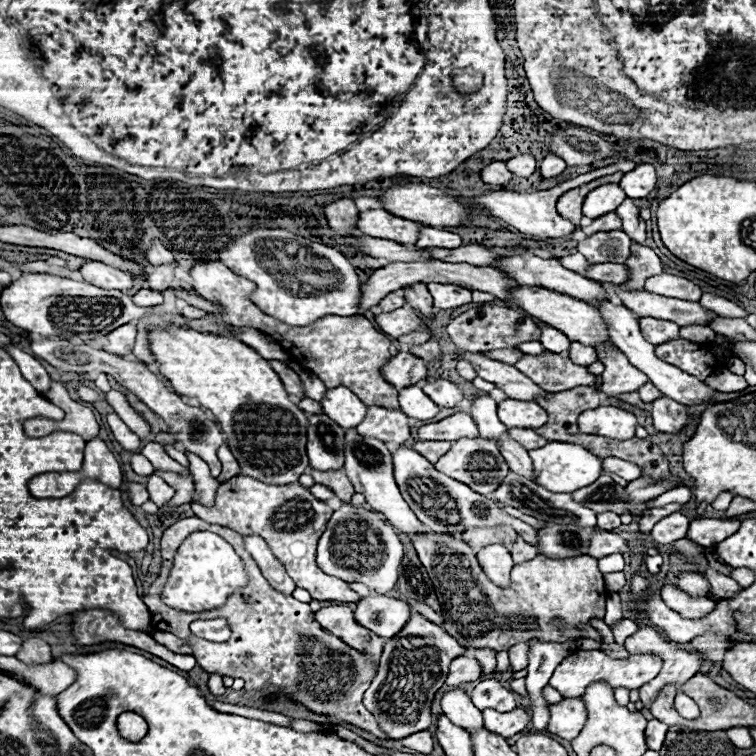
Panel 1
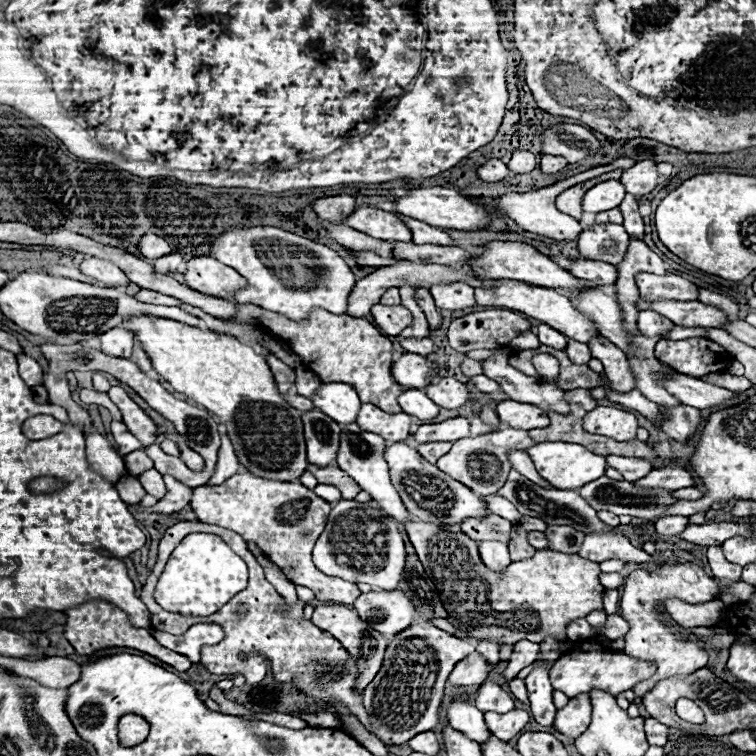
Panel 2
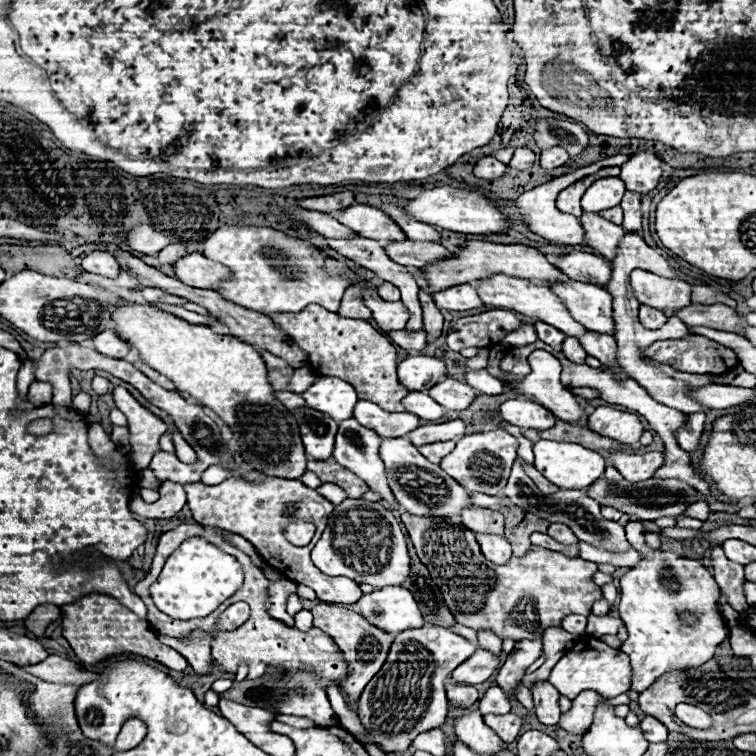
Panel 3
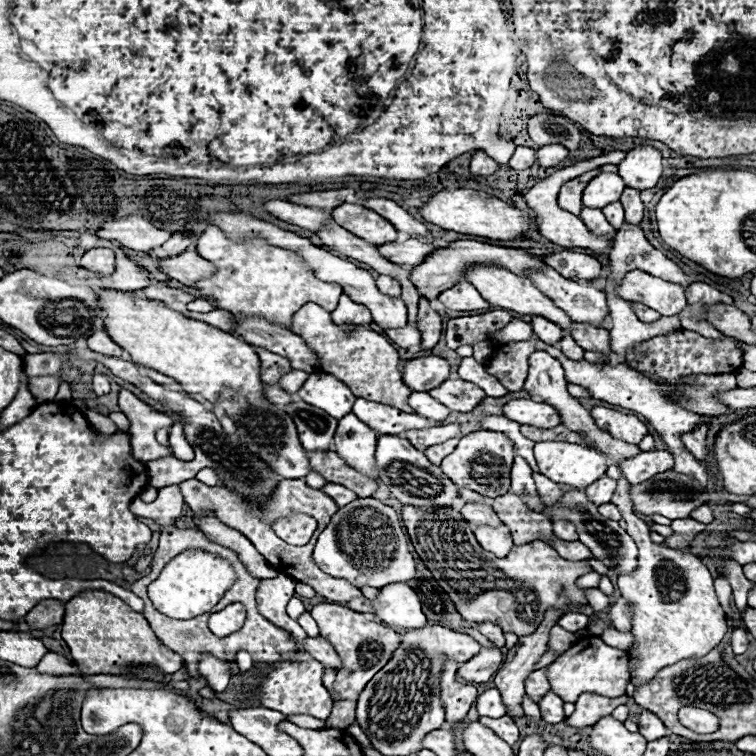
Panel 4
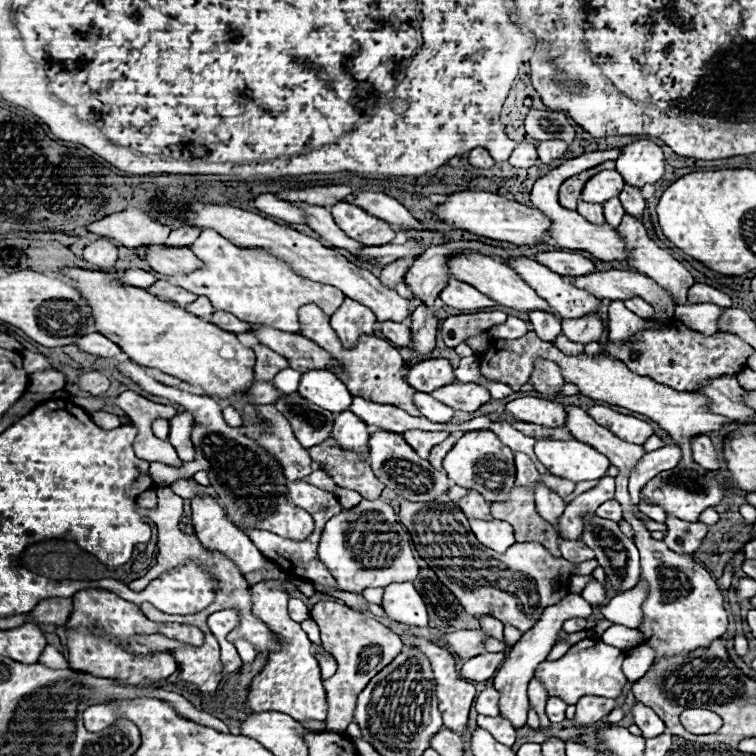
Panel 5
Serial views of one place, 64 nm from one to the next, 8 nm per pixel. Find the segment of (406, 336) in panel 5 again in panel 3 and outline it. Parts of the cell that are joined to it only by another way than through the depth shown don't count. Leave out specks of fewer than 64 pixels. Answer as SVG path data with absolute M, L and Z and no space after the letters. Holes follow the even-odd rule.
M398 330L398 332L388 332L392 342L408 352L420 352L426 348L426 332L408 332L408 330Z

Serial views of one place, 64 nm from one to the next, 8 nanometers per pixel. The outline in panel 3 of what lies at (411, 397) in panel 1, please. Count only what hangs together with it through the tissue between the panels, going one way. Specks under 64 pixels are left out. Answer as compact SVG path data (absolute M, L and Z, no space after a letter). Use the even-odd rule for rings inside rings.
M408 392L408 396L402 400L408 412L420 416L422 420L436 420L446 414L446 408L436 404L426 392Z

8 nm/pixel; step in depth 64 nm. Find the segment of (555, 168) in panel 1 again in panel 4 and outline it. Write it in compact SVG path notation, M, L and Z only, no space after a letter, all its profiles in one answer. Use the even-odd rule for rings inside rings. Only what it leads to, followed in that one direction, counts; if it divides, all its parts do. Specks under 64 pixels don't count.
M546 144L546 146L540 146L540 150L538 150L538 164L544 166L544 168L550 168L550 166L556 166L566 156L568 156L566 146L562 146L562 144Z

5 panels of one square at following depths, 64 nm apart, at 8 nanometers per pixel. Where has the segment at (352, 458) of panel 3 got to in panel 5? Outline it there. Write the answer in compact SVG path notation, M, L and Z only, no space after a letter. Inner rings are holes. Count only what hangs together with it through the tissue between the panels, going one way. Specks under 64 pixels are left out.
M346 410L346 412L336 414L332 438L338 440L338 444L346 450L366 454L370 430L366 424L362 424L362 420L358 420L358 416L354 416L350 410Z

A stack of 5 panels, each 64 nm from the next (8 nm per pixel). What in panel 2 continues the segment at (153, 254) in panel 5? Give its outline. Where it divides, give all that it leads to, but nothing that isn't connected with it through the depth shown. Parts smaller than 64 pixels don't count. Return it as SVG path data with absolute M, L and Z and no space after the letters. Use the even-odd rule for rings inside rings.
M194 256L186 262L184 270L184 280L190 288L210 294L210 296L220 296L230 302L234 302L234 292L238 288L244 288L246 282L238 272L232 268L216 262L210 256Z

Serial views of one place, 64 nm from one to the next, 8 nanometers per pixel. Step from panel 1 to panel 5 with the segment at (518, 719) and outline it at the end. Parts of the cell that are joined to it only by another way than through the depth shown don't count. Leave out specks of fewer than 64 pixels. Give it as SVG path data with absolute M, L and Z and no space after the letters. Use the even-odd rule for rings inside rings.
M480 714L480 716L478 716L478 726L480 726L480 728L486 728L500 744L512 746L514 740L516 740L516 730L514 730L514 726L512 726L508 720L500 718L500 716L492 718L492 716L482 716L482 714Z

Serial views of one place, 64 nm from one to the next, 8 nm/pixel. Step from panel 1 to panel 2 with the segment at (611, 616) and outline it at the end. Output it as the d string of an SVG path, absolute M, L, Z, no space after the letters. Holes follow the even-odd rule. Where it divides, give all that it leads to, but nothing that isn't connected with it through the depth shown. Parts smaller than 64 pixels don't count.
M606 588L604 592L604 610L608 614L614 614L618 610L618 600L620 600L620 594L616 588Z

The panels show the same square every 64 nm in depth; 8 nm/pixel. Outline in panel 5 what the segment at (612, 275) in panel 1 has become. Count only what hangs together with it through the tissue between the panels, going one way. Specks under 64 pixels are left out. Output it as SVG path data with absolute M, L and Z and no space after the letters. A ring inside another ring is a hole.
M538 252L534 254L534 260L546 268L550 268L552 272L558 272L560 276L584 276L590 272L596 272L592 260L582 258L578 254L572 252Z

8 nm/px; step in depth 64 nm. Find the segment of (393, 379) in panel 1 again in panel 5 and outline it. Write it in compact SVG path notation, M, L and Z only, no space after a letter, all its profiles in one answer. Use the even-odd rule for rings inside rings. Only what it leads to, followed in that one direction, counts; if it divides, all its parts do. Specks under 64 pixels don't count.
M430 358L414 364L406 376L408 384L418 392L434 392L446 384L458 382L454 376L454 368L444 358Z

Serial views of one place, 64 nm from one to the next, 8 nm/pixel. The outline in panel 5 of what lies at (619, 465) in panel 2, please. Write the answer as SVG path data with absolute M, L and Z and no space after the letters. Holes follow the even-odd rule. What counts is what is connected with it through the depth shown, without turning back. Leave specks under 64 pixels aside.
M668 444L664 448L658 448L654 452L648 452L634 468L630 474L630 496L632 506L638 505L642 486L646 486L648 480L658 476L658 472L676 468L678 462L682 460L682 450L676 444Z

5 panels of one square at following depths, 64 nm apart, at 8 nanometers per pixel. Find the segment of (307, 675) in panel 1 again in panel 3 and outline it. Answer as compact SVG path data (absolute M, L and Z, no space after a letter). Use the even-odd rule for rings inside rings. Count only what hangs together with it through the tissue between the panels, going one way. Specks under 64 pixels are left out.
M182 524L182 526L178 526L178 528L174 528L174 530L168 530L168 532L164 532L164 534L160 536L160 542L158 542L158 548L156 548L156 556L154 556L154 562L152 562L152 568L150 568L150 572L146 574L146 578L142 578L142 580L134 586L134 592L146 602L146 606L148 606L146 618L148 618L150 626L152 626L158 634L174 636L174 638L184 638L184 636L188 636L190 632L198 630L198 628L210 632L210 634L214 636L214 640L212 640L212 656L214 656L216 666L218 666L222 672L236 672L238 664L240 664L240 662L246 662L246 664L248 664L248 678L250 678L250 680L260 678L260 676L264 674L266 666L274 666L274 668L278 668L280 672L282 672L282 670L294 670L294 668L314 668L314 672L318 674L320 680L326 680L326 682L328 682L328 680L334 680L334 682L342 680L342 678L348 674L346 662L344 662L342 652L338 650L338 646L330 640L330 636L326 636L326 634L324 634L322 630L318 630L318 628L316 628L316 630L310 630L310 632L300 632L300 630L294 630L294 628L290 628L290 626L286 626L286 624L282 624L282 622L266 616L266 610L264 610L266 592L264 592L264 588L266 588L268 584L270 584L270 580L266 580L264 574L262 574L258 568L252 566L250 558L246 558L244 552L240 552L238 548L234 548L232 544L228 544L224 536L220 536L218 532L214 532L214 530L210 530L210 528L204 528L204 526L200 526L200 524ZM194 536L206 538L208 542L220 546L224 552L232 554L232 556L242 564L242 568L244 568L244 584L242 584L242 588L236 590L228 600L224 600L210 616L206 616L206 618L192 618L192 620L176 620L176 618L170 618L170 616L158 612L158 608L154 606L154 602L152 602L152 598L150 598L150 590L148 590L148 588L150 588L150 584L158 578L158 572L162 570L162 564L164 564L166 558L174 552L174 548L178 548L184 540L194 538ZM240 600L250 606L250 618L244 622L244 626L240 626L240 628L236 628L236 630L232 630L232 632L216 632L216 630L214 630L216 618L218 618L230 604L240 602Z

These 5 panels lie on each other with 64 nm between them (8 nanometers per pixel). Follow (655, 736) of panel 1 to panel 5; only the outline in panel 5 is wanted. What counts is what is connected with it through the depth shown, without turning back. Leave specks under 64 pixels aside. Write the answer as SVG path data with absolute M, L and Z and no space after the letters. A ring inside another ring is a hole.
M634 702L634 706L632 706L632 716L634 716L636 726L642 730L642 736L644 736L644 738L660 736L660 734L666 730L664 722L654 714L654 710L648 708L648 706L644 706L642 702Z

